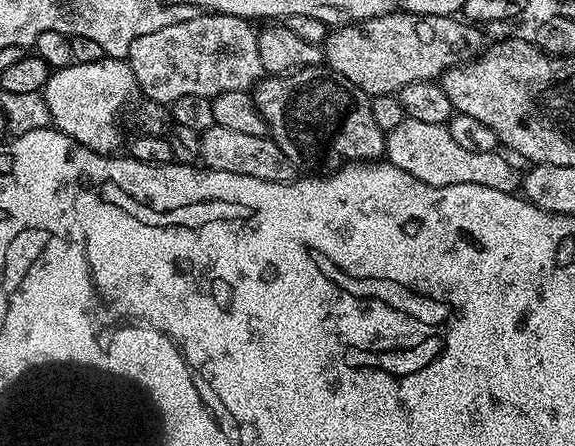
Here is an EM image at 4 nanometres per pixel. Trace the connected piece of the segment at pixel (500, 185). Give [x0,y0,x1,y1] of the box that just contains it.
[385,117,521,193]

